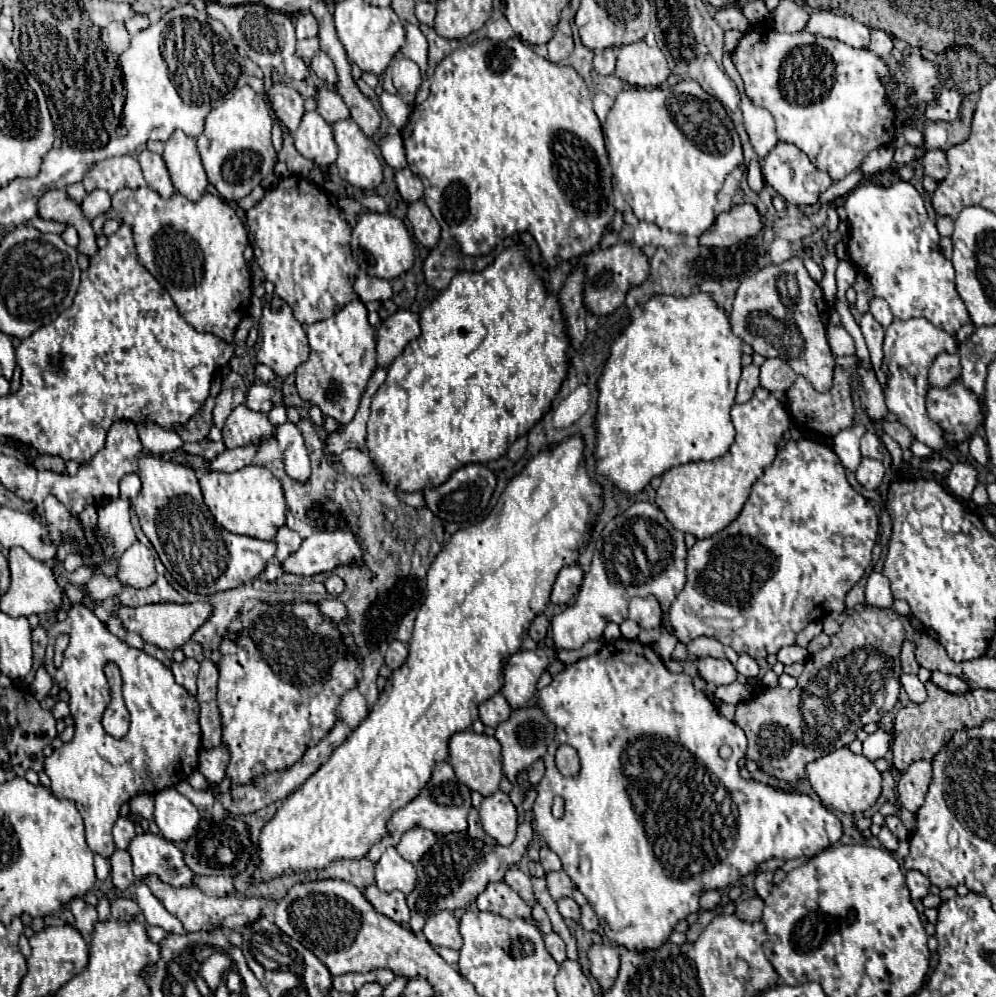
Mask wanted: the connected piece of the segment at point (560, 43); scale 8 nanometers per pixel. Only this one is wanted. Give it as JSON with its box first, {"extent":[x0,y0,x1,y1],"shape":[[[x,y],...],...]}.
{"extent":[549,20,573,64],"shape":[[[561,20],[557,24],[557,30],[555,30],[555,36],[549,40],[549,60],[559,64],[563,62],[571,50],[573,50],[573,38],[571,38],[571,26],[567,20]]]}

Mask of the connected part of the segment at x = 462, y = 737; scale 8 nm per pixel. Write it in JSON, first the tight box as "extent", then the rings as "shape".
{"extent":[449,730,503,796],"shape":[[[473,730],[457,732],[449,742],[449,764],[453,766],[457,778],[471,790],[481,792],[483,796],[491,796],[499,790],[503,770],[501,770],[501,744],[495,736],[475,734]]]}

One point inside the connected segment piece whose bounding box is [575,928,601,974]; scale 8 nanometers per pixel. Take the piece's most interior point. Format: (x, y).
(584, 939)

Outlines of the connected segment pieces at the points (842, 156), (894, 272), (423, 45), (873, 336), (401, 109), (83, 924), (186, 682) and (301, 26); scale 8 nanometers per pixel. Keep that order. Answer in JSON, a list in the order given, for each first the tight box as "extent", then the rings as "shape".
[{"extent":[731,28,895,182],"shape":[[[757,28],[743,36],[731,56],[743,78],[747,98],[755,106],[763,106],[773,114],[779,140],[795,144],[803,150],[819,170],[825,170],[831,176],[833,182],[845,178],[849,172],[855,172],[871,150],[893,142],[895,116],[887,102],[885,88],[885,78],[891,76],[891,70],[877,54],[871,54],[871,50],[857,50],[839,40],[807,32],[781,34],[773,28]]]},{"extent":[845,180,969,334],"shape":[[[899,180],[891,186],[877,186],[877,184],[859,184],[851,190],[851,194],[845,200],[847,210],[847,222],[851,226],[849,230],[849,254],[855,254],[855,246],[859,246],[861,256],[855,256],[855,266],[865,278],[871,282],[875,296],[887,300],[891,306],[891,312],[899,320],[911,320],[911,318],[927,318],[933,326],[955,334],[963,324],[969,322],[967,308],[961,298],[957,298],[955,290],[955,270],[953,264],[943,258],[939,250],[939,232],[935,228],[935,222],[931,222],[925,208],[924,199],[913,184]]]},{"extent":[399,24,427,72],"shape":[[[407,24],[405,30],[407,30],[407,44],[399,50],[399,58],[413,60],[421,68],[421,72],[425,72],[427,70],[427,40],[417,26]]]},{"extent":[859,312,885,388],"shape":[[[865,312],[865,314],[863,314],[859,326],[861,326],[861,332],[863,332],[863,336],[865,336],[865,344],[867,344],[867,348],[869,348],[869,354],[871,354],[871,364],[873,364],[873,368],[875,368],[875,372],[877,372],[877,378],[879,378],[881,386],[885,388],[885,374],[881,372],[883,336],[885,336],[885,332],[883,332],[883,328],[879,326],[879,322],[875,322],[875,318],[873,318],[871,312]]]},{"extent":[381,92,411,130],"shape":[[[387,92],[381,94],[381,106],[383,106],[383,110],[385,110],[389,122],[391,122],[397,130],[401,130],[401,128],[405,126],[407,118],[409,118],[409,112],[411,112],[409,106],[407,106],[399,96],[393,96],[393,94],[387,94]]]},{"extent":[71,898,97,936],"shape":[[[75,898],[75,900],[71,900],[71,912],[75,916],[75,928],[83,936],[91,936],[93,934],[93,926],[97,922],[97,910],[95,910],[95,906],[85,904],[83,898]]]},{"extent":[171,658,199,694],"shape":[[[185,658],[183,662],[173,662],[171,660],[171,670],[175,680],[185,686],[191,694],[197,694],[197,672],[199,672],[199,662],[193,658]]]},{"extent":[295,12,317,40],"shape":[[[309,12],[299,14],[297,22],[295,22],[295,30],[297,30],[297,40],[317,36],[317,20],[315,20],[315,16],[309,14]]]}]

